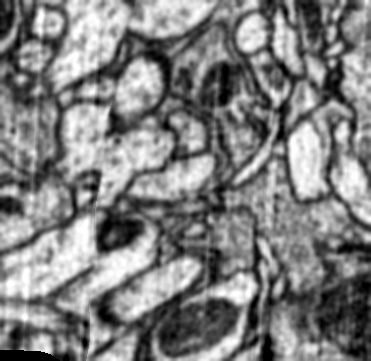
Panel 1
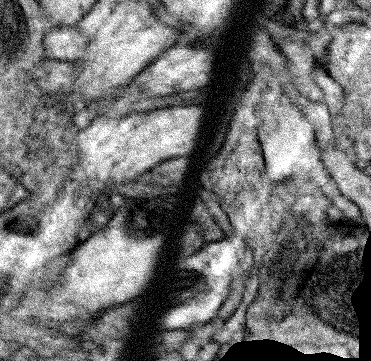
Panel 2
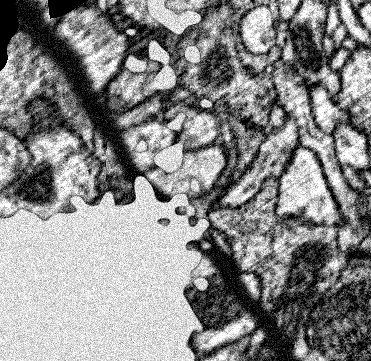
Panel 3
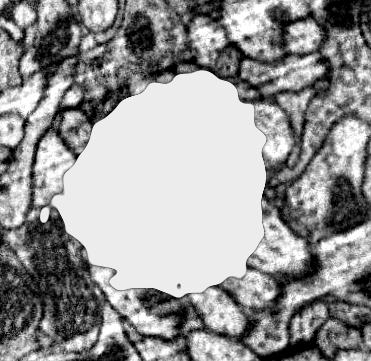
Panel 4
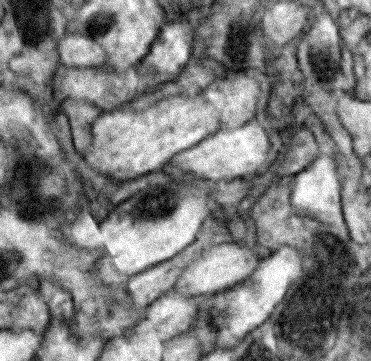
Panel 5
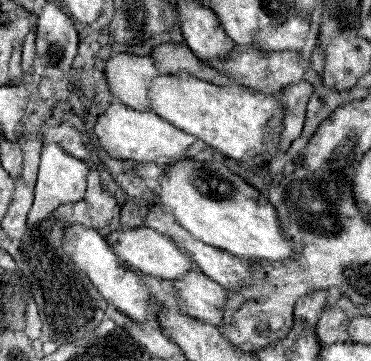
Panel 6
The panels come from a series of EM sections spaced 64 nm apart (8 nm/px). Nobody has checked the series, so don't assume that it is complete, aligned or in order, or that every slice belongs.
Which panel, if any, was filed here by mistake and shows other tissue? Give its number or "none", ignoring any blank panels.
none

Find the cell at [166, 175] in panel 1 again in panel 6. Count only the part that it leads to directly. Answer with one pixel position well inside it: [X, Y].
[124, 133]

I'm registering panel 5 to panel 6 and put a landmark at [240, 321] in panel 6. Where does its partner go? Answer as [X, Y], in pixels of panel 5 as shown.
[125, 306]

